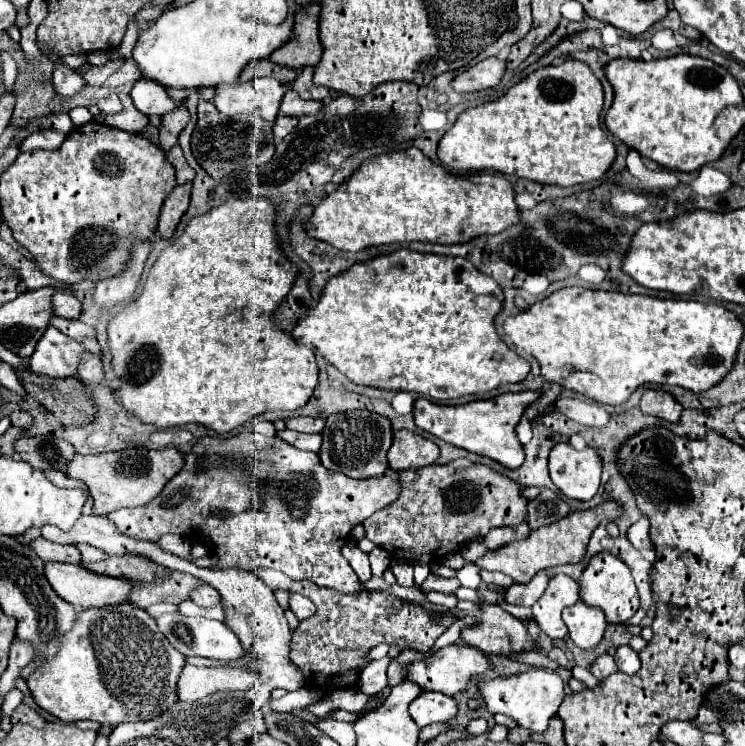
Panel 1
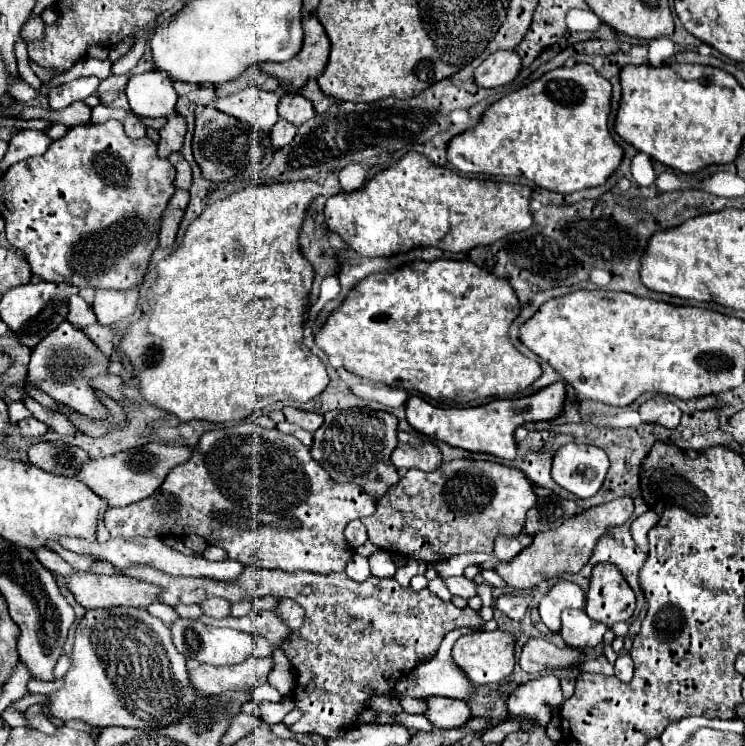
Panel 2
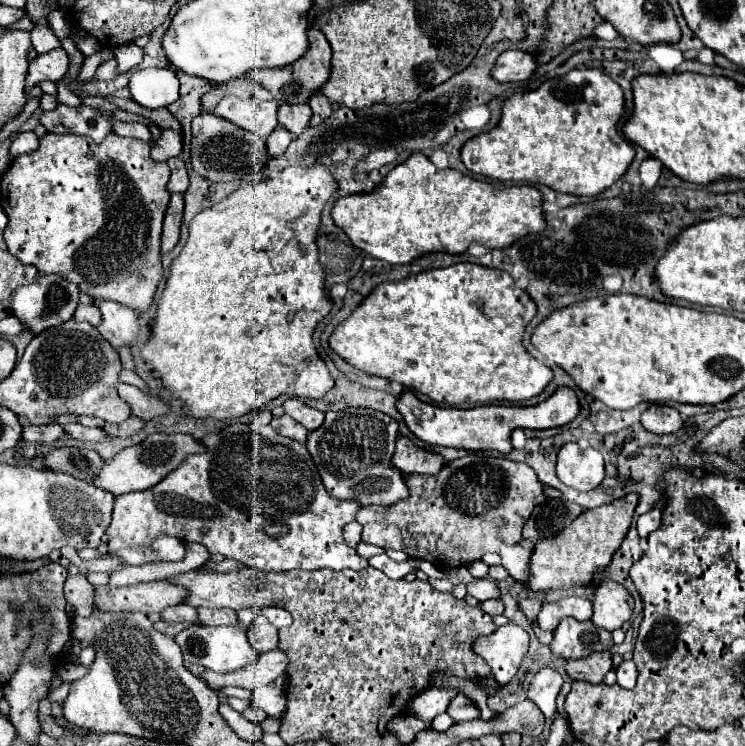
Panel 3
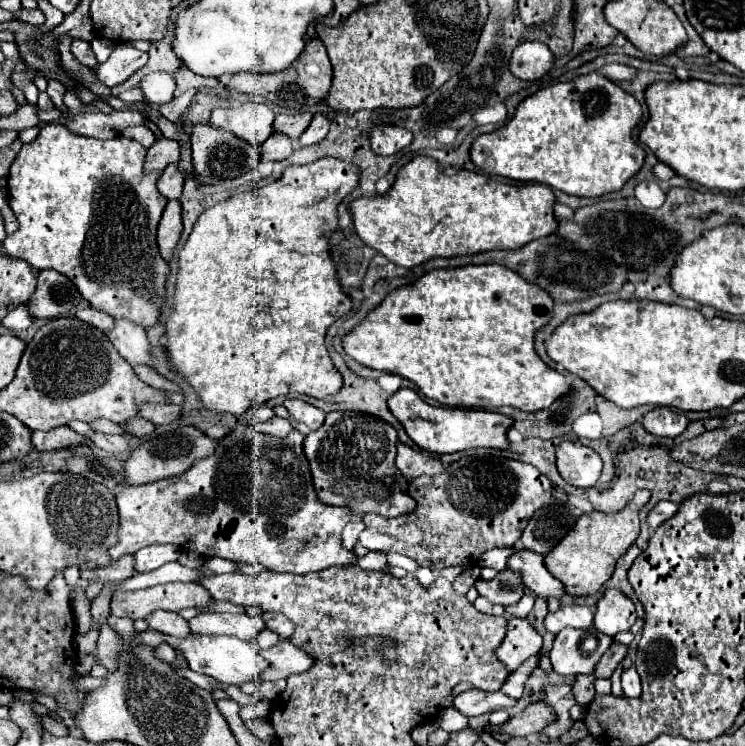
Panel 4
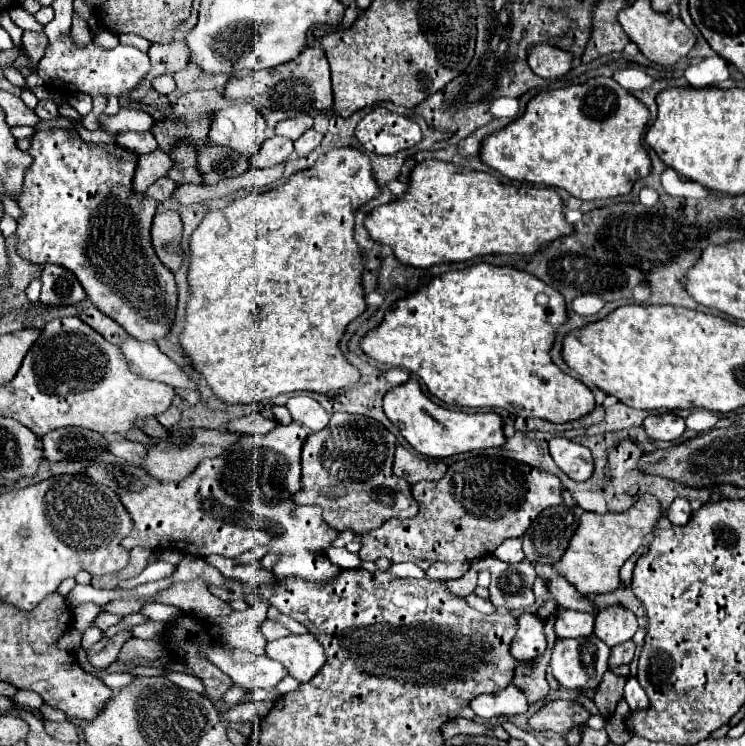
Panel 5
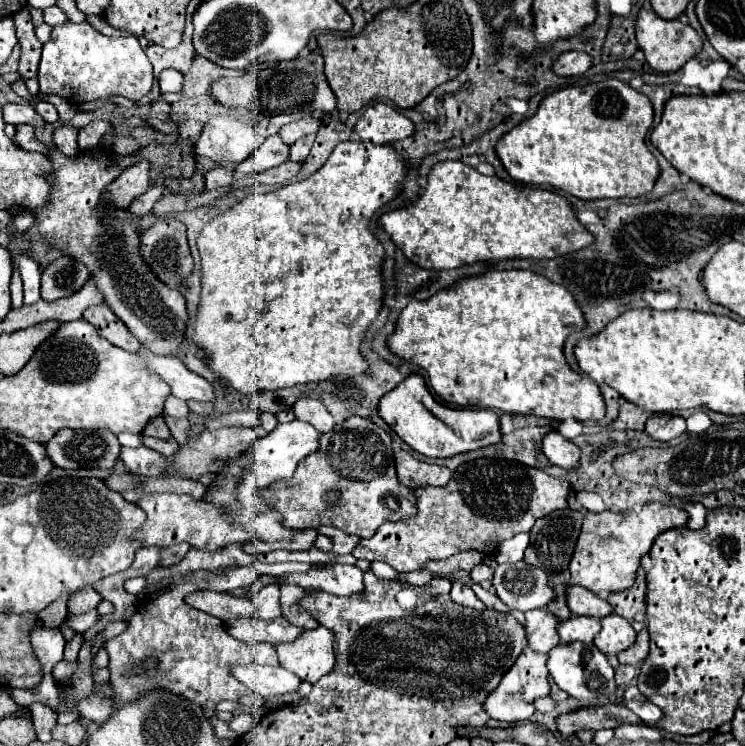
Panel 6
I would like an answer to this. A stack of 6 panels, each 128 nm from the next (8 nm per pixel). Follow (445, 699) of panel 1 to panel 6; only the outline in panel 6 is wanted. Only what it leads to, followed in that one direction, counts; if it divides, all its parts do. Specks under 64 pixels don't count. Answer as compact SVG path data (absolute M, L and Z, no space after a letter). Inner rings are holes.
M524 648L522 654L516 658L514 666L502 676L498 688L490 692L490 696L484 702L486 714L494 720L504 720L504 722L526 722L534 716L534 700L548 696L550 694L550 684L548 684L548 668L546 668L546 654L532 652L532 648Z

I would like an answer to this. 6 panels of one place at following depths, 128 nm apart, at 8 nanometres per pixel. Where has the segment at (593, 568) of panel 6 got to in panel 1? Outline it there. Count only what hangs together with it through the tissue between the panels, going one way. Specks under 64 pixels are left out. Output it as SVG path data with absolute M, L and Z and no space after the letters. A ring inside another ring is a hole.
M614 500L612 502L604 502L604 504L600 504L596 508L584 510L584 512L572 512L566 518L562 518L562 520L550 524L550 526L534 530L522 542L512 542L512 544L508 544L504 548L498 548L496 552L488 552L480 560L476 560L476 564L480 568L484 568L484 570L504 572L510 578L514 578L514 582L526 584L540 570L548 570L548 568L554 568L554 566L560 566L560 564L576 564L576 562L580 562L584 558L588 540L590 540L592 532L596 530L596 526L602 520L618 518L620 514L622 514L622 504L618 504Z

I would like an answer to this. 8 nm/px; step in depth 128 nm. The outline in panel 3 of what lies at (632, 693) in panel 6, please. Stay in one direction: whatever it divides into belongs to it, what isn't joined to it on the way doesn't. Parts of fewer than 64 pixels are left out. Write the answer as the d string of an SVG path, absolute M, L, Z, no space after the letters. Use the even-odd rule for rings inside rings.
M624 660L624 662L620 664L620 668L616 670L616 674L618 674L618 684L620 684L622 688L632 690L632 688L636 686L638 670L636 670L636 664L634 664L632 660Z

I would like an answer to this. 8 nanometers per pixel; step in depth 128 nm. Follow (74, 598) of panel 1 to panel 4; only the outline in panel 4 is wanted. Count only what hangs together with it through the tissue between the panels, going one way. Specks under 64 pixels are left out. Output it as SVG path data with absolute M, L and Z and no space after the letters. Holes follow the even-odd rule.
M198 578L194 582L172 582L134 592L116 592L112 596L112 614L138 620L154 610L176 612L182 608L206 608L210 604L212 598Z

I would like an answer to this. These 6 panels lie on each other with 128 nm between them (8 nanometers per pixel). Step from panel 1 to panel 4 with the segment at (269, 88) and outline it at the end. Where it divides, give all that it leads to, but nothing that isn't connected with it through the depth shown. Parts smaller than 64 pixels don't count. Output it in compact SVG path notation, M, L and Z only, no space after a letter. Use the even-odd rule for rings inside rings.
M244 102L234 108L216 108L210 118L212 126L232 132L240 140L246 140L258 148L272 134L272 122L274 112L260 102Z

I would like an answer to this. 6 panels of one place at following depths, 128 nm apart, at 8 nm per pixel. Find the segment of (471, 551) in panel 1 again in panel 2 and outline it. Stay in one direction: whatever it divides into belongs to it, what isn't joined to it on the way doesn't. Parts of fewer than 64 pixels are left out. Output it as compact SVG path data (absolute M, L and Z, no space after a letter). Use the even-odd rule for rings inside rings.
M463 553L450 558L450 560L442 560L442 562L434 562L432 568L438 572L438 576L446 578L446 576L462 576L464 570L468 566L482 564L490 560L491 555L486 553Z

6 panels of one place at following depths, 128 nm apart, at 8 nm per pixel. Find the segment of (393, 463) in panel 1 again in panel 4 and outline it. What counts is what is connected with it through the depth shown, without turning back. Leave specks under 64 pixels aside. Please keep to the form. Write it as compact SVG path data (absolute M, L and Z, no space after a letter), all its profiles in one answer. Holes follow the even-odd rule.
M398 444L396 468L402 472L406 480L414 480L418 476L438 476L444 470L440 458L420 452L406 444Z

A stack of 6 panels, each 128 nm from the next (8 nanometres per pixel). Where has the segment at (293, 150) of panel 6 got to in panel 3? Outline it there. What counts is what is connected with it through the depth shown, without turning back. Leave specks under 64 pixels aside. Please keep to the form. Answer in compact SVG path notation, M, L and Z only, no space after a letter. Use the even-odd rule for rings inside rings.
M320 92L314 94L308 104L310 104L312 112L314 112L314 116L312 116L312 120L310 120L312 126L318 126L318 124L322 124L324 120L328 120L328 116L332 116L332 106L330 106L328 98L324 98Z

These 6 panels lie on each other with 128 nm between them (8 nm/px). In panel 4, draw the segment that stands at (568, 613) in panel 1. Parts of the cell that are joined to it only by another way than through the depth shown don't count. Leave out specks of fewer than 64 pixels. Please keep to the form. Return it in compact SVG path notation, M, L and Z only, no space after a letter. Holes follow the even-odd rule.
M594 626L588 630L564 628L556 634L550 650L550 662L560 676L592 674L600 656L610 648L612 638L596 632Z

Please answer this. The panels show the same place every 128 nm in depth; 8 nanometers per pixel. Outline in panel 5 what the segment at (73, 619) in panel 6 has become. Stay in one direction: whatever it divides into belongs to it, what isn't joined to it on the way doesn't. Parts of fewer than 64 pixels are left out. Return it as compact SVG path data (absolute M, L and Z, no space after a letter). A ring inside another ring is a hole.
M100 612L92 624L96 624L98 628L108 628L112 624L118 624L118 622L120 622L120 616L114 616L114 614L108 614L108 612Z

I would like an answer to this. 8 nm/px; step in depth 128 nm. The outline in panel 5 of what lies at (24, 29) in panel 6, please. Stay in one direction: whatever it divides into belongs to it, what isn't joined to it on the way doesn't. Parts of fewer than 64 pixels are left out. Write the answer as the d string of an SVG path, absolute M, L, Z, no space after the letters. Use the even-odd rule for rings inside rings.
M24 32L22 34L22 50L28 56L28 66L34 70L44 56L44 50L48 46L48 38L44 32Z

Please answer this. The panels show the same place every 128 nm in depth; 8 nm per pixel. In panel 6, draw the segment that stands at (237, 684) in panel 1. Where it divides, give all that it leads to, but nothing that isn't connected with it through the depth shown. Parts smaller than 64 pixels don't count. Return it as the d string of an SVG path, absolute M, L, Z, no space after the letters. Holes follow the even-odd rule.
M324 626L304 630L294 642L278 644L276 652L286 670L314 684L334 668L334 632Z

